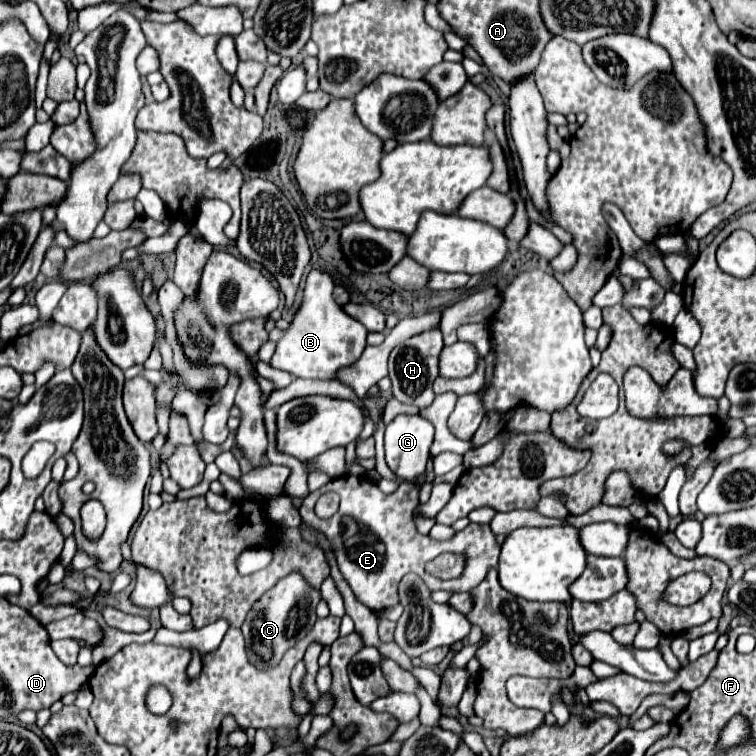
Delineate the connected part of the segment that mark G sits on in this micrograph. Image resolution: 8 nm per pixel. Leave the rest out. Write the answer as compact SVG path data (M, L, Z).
M399 414L385 426L387 466L405 480L413 480L421 472L425 472L431 444L433 424L421 414Z

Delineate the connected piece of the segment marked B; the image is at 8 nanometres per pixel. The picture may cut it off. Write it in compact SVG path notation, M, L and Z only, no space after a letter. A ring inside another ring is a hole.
M311 270L305 284L305 300L299 308L291 328L279 340L273 354L271 366L285 370L299 378L319 378L333 380L335 372L343 366L353 364L365 348L367 330L357 320L347 316L339 304L333 300L333 280L321 270Z

